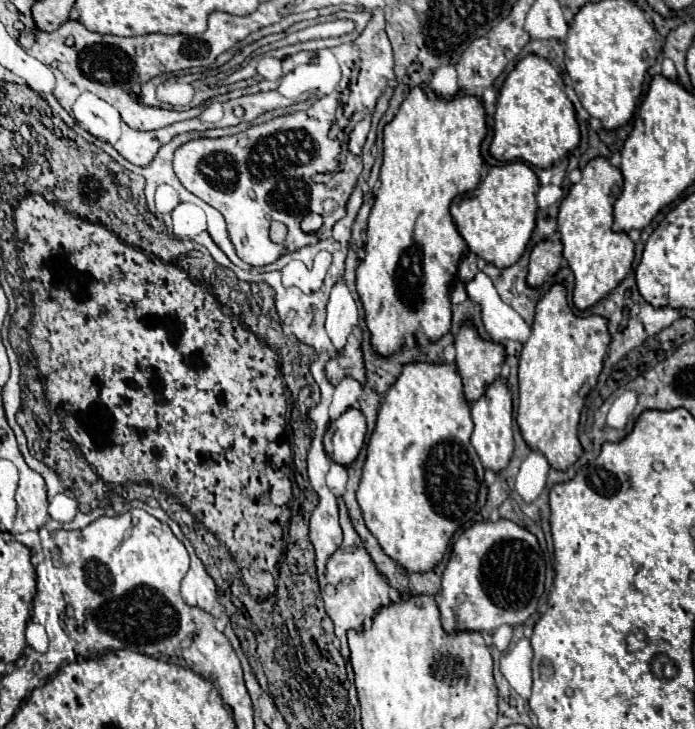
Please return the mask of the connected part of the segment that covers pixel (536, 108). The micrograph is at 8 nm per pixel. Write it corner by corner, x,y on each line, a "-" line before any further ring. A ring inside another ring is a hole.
528,54
506,76
496,102
494,140
490,154
496,160
524,160
538,168
548,168
580,142
580,128
574,108
564,92
560,72
544,58

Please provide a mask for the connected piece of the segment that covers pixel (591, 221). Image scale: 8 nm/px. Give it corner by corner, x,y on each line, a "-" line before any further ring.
596,156
592,158
584,170
578,184
574,184
560,204
558,212
558,230
560,240
564,244
564,258
574,272
574,304
584,310
600,302
610,290
614,290
630,272
632,260
636,254
636,246
628,232
614,232
612,206
622,192
622,170
614,166
608,158

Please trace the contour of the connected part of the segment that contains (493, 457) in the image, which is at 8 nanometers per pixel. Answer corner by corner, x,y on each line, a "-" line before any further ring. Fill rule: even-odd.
496,378
486,388
486,394
478,400
472,402
472,422
474,422
474,432
472,432
472,446
476,448
484,468
490,468
494,472
500,472
506,468
506,464
512,458
514,452
514,434
512,434
512,394
508,384
502,378

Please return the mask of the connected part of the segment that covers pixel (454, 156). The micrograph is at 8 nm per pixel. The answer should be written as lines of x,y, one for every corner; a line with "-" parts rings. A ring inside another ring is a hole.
422,84
414,86
408,92
408,96
404,98
398,114
392,118
392,122
388,122
384,126
384,162
382,162
382,168
380,168
380,186
376,190
374,206
372,206
370,218
368,218
368,232
366,232
368,242
366,242
366,248
364,248
366,256
356,270
356,290
358,290
360,300
364,304
364,310
366,310
366,324
368,324
368,330
372,334
372,346
380,356
390,356
396,350
400,350
408,334
416,336
418,326
424,328
428,340
438,340
440,336
450,332
450,318
452,318
450,286
452,286
452,280
456,278
460,258
466,252
466,242
458,234
458,226
454,226
454,218
450,218
450,202
458,194
464,194
464,192
474,190
478,186
478,182
482,178
482,164
484,164
482,154
480,154
480,144
482,144
484,136
486,136
486,110
484,110
484,104
482,104
480,98
474,98
474,96
468,96
468,94
456,94
454,98
450,98
450,102
438,102
438,98
430,96
424,90

